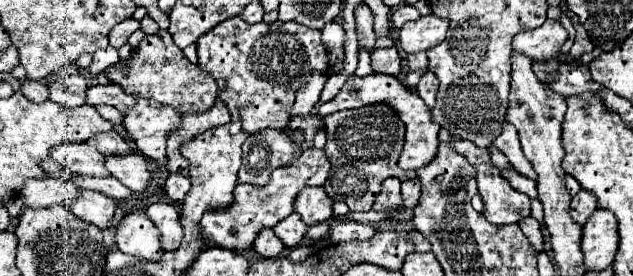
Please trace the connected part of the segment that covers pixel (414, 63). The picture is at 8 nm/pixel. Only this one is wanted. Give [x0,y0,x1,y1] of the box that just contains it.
[408,53,428,71]

